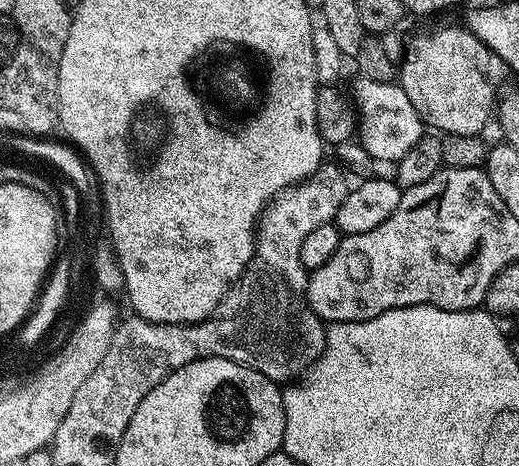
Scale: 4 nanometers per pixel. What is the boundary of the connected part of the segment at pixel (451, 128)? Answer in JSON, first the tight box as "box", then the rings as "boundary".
{"box":[397,24,497,135],"boundary":[[[443,24],[440,28],[427,28],[424,32],[415,32],[402,49],[401,63],[397,68],[397,83],[409,94],[409,102],[417,110],[428,129],[446,135],[475,135],[483,132],[487,123],[492,123],[497,103],[497,88],[491,85],[487,71],[491,68],[493,53],[486,44],[478,40],[469,27],[459,24]]]}

